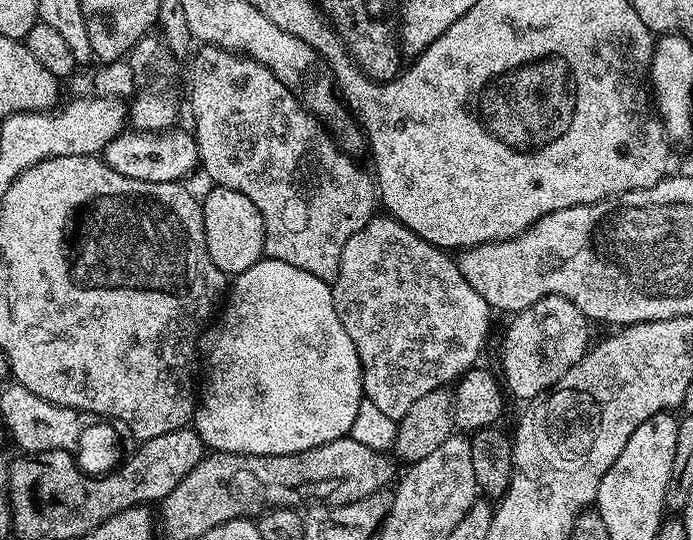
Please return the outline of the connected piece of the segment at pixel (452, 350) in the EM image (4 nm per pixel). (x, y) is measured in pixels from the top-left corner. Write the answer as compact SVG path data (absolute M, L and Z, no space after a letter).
M376 214L370 222L366 222L366 226L362 226L362 230L358 230L358 234L354 234L354 238L350 238L350 242L346 242L346 250L342 250L342 262L338 266L338 278L331 281L334 310L338 310L338 318L342 318L346 334L350 334L350 342L354 342L354 350L358 350L365 397L374 402L374 406L378 406L382 414L397 422L403 418L406 410L410 410L410 406L414 406L414 402L418 402L418 398L422 398L422 394L430 394L435 388L442 388L459 380L463 372L467 372L479 361L476 359L479 358L480 351L488 340L490 309L486 298L482 298L482 294L478 294L478 290L474 290L474 286L470 286L470 282L462 278L459 263L448 256L451 255L445 249L426 243L422 238L418 238L418 234L414 234L406 225L399 224L391 216Z

